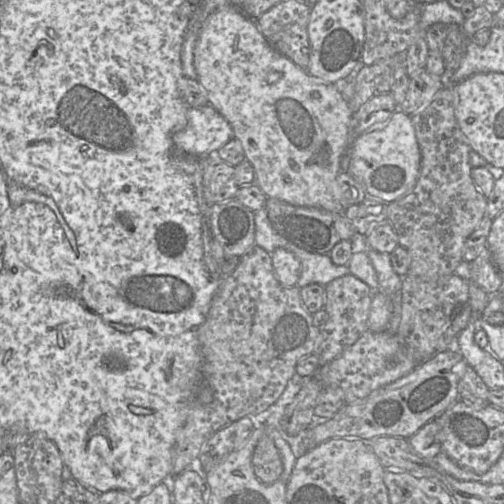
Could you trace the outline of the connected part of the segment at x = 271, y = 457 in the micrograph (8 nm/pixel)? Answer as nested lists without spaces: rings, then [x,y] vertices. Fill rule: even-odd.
[[[264,435],[257,443],[252,464],[256,477],[263,484],[273,484],[282,475],[283,461],[280,452],[268,435]]]

